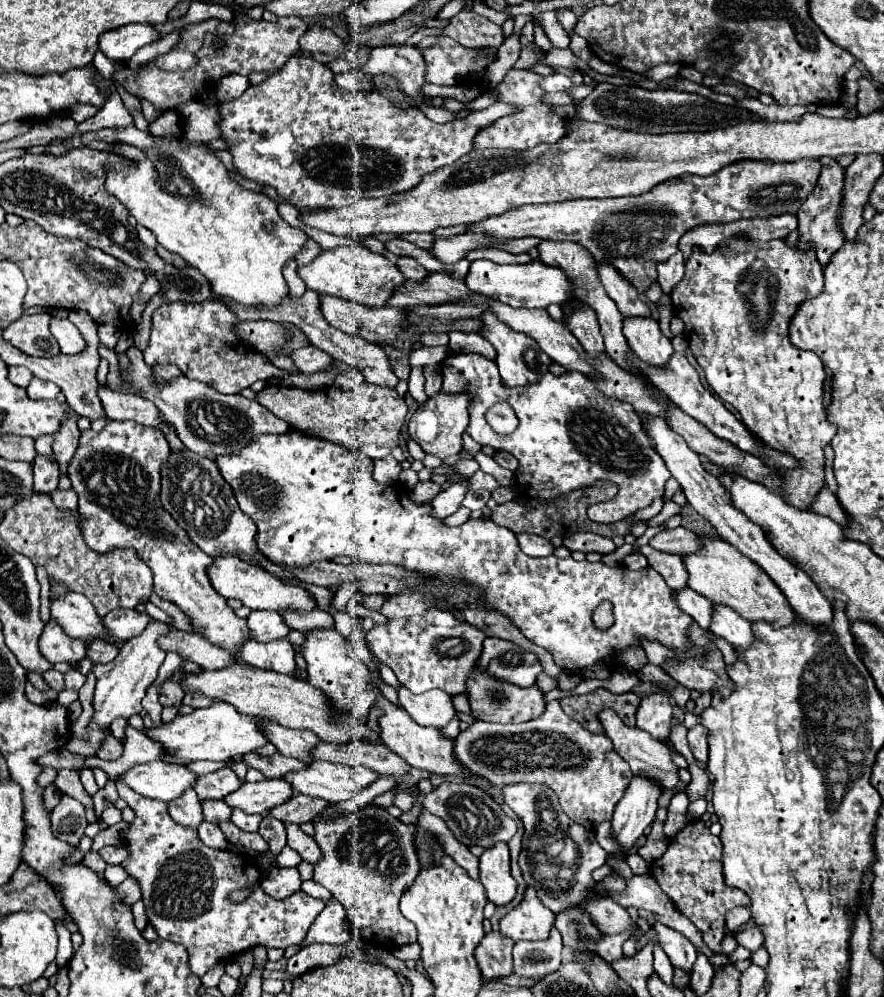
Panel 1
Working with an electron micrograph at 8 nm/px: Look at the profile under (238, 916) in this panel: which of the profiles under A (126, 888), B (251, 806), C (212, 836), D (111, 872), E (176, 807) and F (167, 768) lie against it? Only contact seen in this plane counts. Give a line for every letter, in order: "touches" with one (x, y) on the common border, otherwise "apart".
A: touches (139, 885)
B: apart
C: touches (208, 845)
D: touches (125, 870)
E: touches (177, 821)
F: touches (141, 794)

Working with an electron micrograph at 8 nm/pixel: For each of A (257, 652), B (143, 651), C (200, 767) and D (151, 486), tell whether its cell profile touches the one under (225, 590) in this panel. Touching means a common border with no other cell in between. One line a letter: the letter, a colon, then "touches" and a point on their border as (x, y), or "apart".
A: apart
B: apart
C: apart
D: touches (211, 583)

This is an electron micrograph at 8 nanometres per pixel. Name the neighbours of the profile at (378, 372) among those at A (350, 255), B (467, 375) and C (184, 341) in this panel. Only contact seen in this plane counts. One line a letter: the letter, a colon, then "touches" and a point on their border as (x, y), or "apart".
A: touches (315, 290)
B: apart
C: touches (232, 311)

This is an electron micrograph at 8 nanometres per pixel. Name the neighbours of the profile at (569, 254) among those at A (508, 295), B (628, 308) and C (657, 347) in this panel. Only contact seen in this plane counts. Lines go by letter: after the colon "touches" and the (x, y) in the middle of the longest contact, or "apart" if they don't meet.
A: touches (564, 271)
B: touches (606, 291)
C: touches (624, 334)

